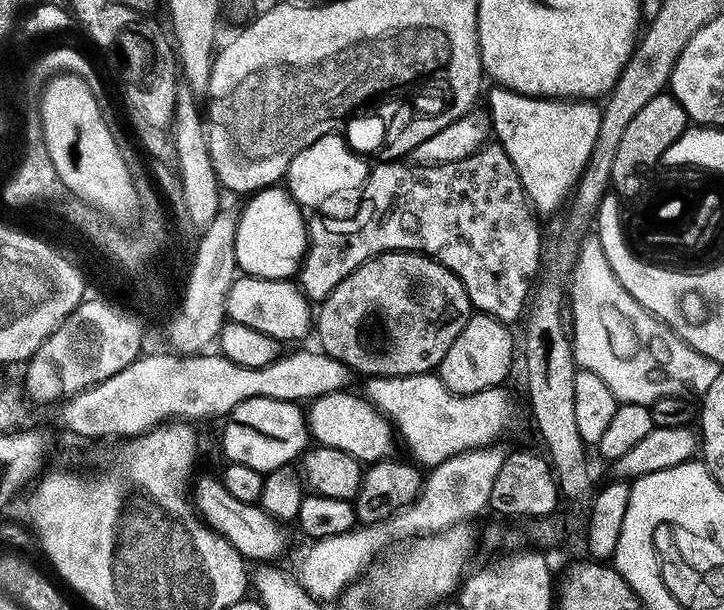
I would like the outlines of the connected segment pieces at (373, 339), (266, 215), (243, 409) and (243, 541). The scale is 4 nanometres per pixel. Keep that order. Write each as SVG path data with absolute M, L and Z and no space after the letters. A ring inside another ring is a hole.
M383 252L381 256L358 266L354 273L356 276L350 273L342 278L342 282L334 286L332 293L319 301L318 311L314 316L314 332L315 335L320 335L319 347L323 353L344 363L364 378L435 373L446 358L450 346L454 346L458 334L462 334L462 326L466 326L474 311L460 279L431 256L419 252ZM396 284L400 284L400 292L404 292L404 284L420 284L420 288L428 288L428 284L432 284L436 300L429 304L424 298L413 298L410 301L405 300L404 303L392 304L392 300L388 300L388 296L384 294L388 292L388 288L396 288Z
M273 186L271 188L262 188L259 192L251 193L247 197L248 205L242 208L239 213L236 232L236 267L243 275L257 276L258 278L270 278L271 280L292 280L300 271L301 264L304 263L304 255L308 253L308 226L306 223L306 212L301 205L296 203L296 199L288 193L287 187Z
M252 397L244 399L229 413L222 432L222 450L226 460L233 464L249 466L265 474L281 471L291 465L292 460L297 461L309 449L310 433L308 431L307 417L299 403L282 401L268 397Z
M219 475L199 476L195 477L190 496L200 519L216 535L226 538L226 542L230 542L230 546L234 546L234 550L238 550L245 561L272 560L287 546L288 540L284 537L283 530L280 529L283 527L262 507L238 502L238 498L234 498L234 494L226 490L224 481Z

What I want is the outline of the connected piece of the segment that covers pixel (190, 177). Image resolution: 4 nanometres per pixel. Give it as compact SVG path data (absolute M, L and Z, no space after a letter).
M182 86L175 102L175 118L173 120L172 137L177 149L176 163L178 173L183 181L186 206L191 217L198 226L209 225L219 213L222 206L220 200L219 180L209 156L206 128L202 119L202 112L196 104L197 97L186 86Z

